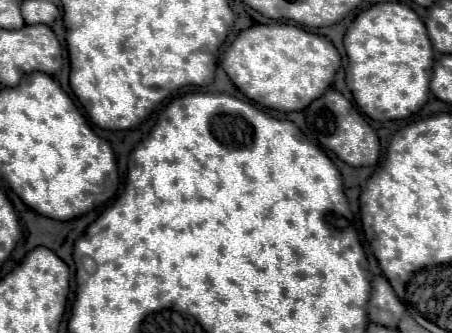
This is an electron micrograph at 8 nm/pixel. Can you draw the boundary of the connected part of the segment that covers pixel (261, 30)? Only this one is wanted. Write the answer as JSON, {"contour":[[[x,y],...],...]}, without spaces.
{"contour":[[[255,24],[243,30],[221,62],[233,84],[249,100],[277,112],[307,108],[309,102],[317,100],[333,84],[339,64],[341,56],[327,38],[293,24]]]}

